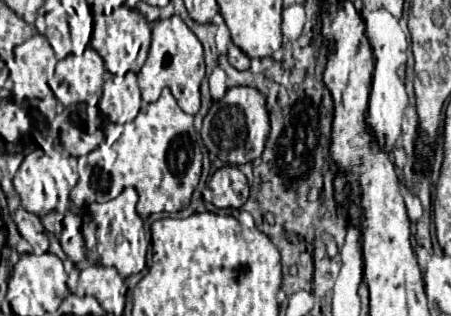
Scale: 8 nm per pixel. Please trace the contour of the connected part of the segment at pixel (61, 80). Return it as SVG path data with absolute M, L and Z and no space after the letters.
M89 45L81 56L68 55L63 60L58 60L54 53L54 61L46 67L46 83L58 101L56 111L59 114L70 105L79 103L98 105L102 95L105 68L103 59L92 49Z

